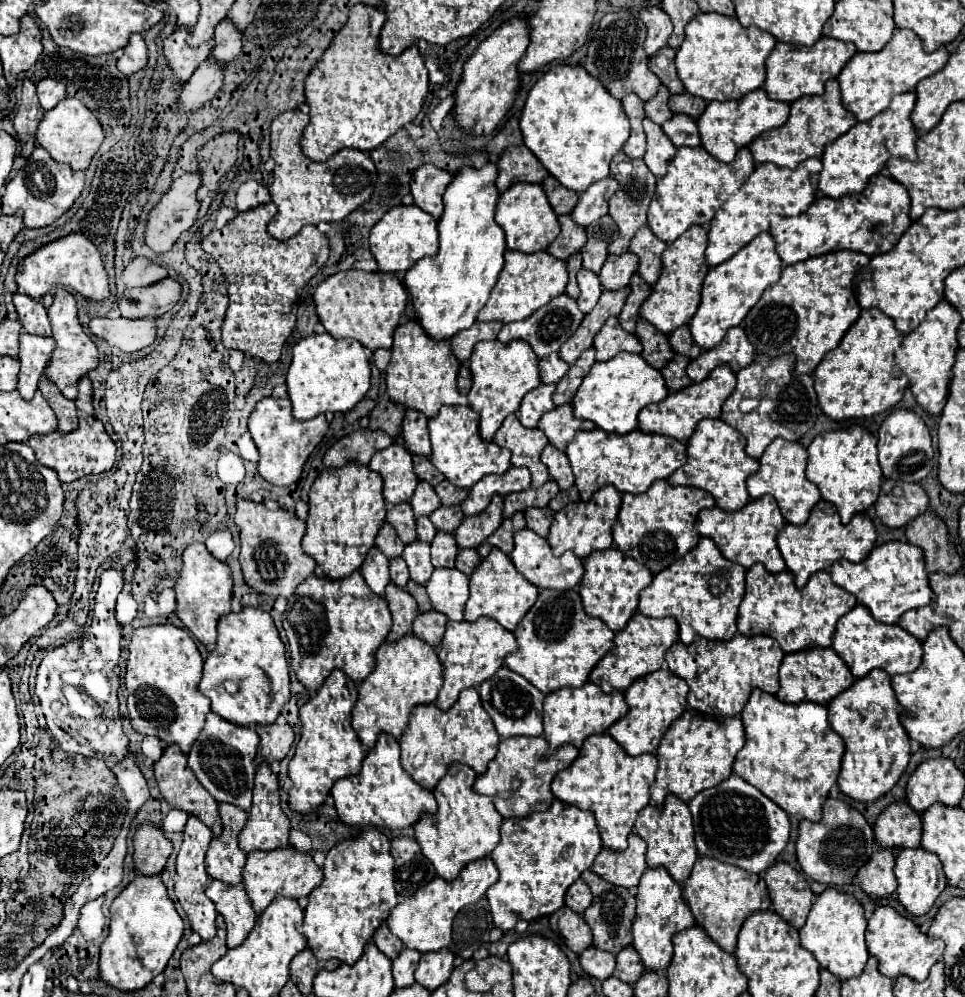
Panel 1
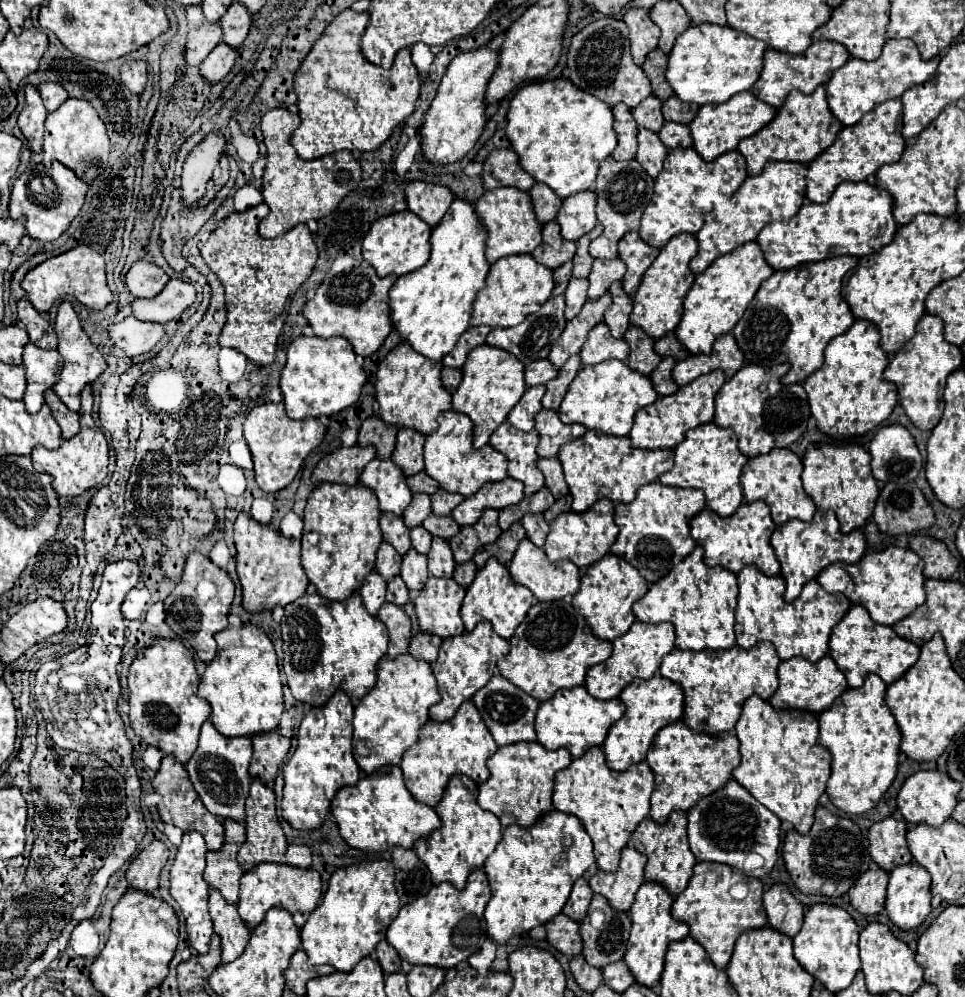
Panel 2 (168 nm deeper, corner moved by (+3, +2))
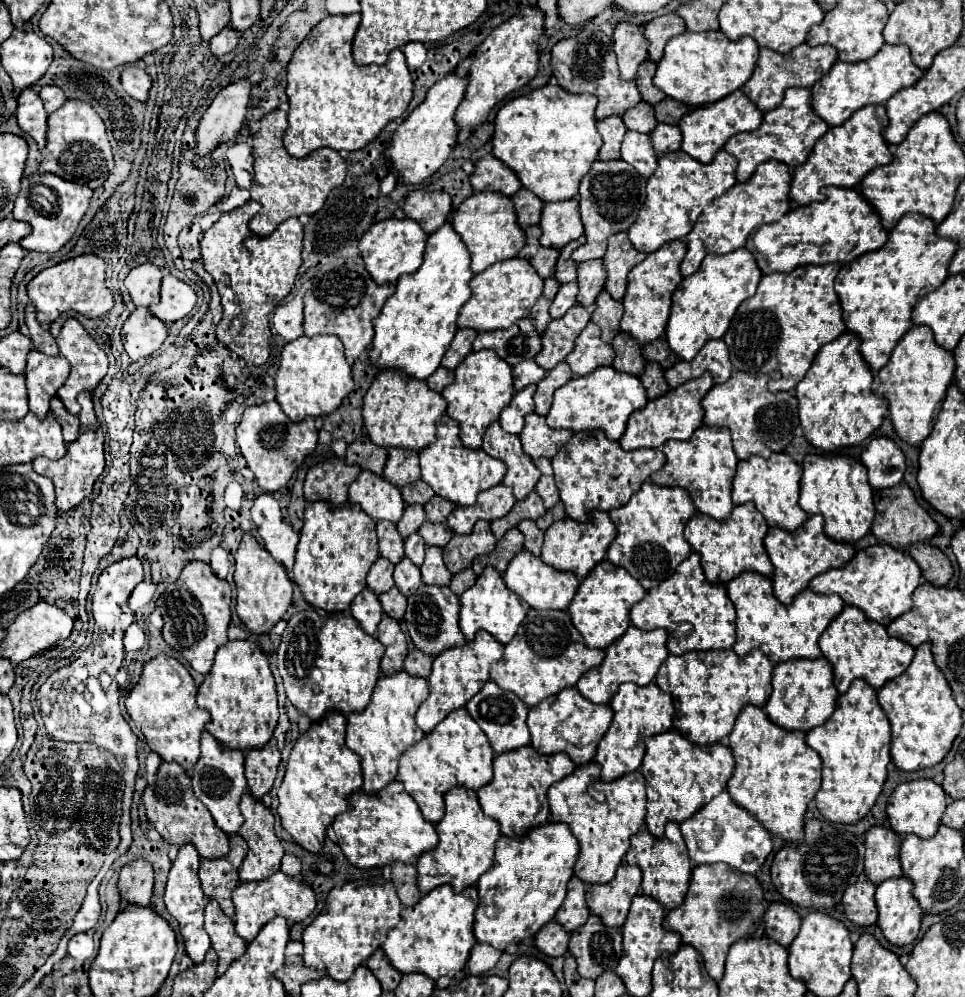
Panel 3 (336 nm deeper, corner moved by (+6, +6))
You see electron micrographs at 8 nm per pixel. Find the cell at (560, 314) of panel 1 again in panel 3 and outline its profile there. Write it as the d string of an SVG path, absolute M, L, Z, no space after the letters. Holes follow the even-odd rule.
M526 317L504 331L486 331L484 335L478 333L472 343L474 351L496 351L496 355L504 359L510 367L524 359L534 359L540 347L540 333L536 333L532 321Z

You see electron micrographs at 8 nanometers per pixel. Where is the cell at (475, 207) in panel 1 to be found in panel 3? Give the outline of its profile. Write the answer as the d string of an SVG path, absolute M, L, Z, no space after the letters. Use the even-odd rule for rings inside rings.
M446 223L444 227L440 227L436 233L432 233L428 237L426 243L426 253L424 253L424 263L422 267L412 273L412 275L402 275L396 281L396 293L384 303L382 313L376 317L374 323L374 341L372 341L372 349L368 353L368 361L378 367L378 369L392 369L392 371L400 371L406 377L418 379L418 381L426 381L438 367L440 361L452 341L452 337L456 335L456 319L458 313L462 309L462 305L470 299L470 279L472 279L472 271L470 271L470 257L466 253L468 249L464 247L464 243L460 241L460 235L456 235L456 231L452 229L450 223Z

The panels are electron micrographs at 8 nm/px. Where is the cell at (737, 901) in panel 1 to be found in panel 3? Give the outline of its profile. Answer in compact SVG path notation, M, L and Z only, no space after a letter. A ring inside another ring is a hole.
M716 863L716 867L708 867L708 865L694 867L686 899L680 907L666 913L664 929L678 933L682 937L684 945L692 945L702 955L702 963L704 963L708 975L712 975L714 981L720 981L724 975L724 959L728 955L730 945L740 939L764 937L764 921L762 921L764 913L766 913L766 901L764 901L764 893L762 893L758 879L754 875L744 875L744 873L732 871L730 867L724 867L724 863Z

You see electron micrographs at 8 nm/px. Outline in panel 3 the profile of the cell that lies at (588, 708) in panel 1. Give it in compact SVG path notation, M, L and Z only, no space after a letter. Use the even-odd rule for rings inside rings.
M564 689L560 695L552 695L530 709L528 713L528 729L530 729L530 745L540 755L554 755L554 753L566 753L578 767L586 765L594 759L598 741L606 733L606 729L612 723L612 709L610 707L596 707L594 703L588 703L580 691Z

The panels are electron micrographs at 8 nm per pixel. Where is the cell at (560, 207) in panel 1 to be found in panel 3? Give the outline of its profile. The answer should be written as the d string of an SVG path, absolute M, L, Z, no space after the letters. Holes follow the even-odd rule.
M520 189L520 191L512 197L512 203L514 203L514 211L516 211L518 225L520 225L522 229L532 227L532 225L538 225L538 221L540 221L540 211L542 211L544 203L540 203L540 199L536 199L536 195L532 195L532 191Z

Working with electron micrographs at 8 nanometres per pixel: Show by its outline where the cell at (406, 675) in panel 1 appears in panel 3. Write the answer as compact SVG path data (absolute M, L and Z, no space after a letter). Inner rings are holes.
M398 671L396 675L390 675L390 677L380 677L376 687L374 687L374 693L372 693L372 699L368 703L368 707L362 711L362 713L352 713L350 719L348 719L348 729L346 729L346 745L362 757L362 773L364 773L364 791L366 793L378 793L386 787L386 783L392 783L394 777L396 777L396 771L398 771L398 759L402 757L402 753L410 747L410 745L416 745L424 733L420 731L420 727L416 725L414 721L414 715L418 711L418 707L428 699L428 681L426 679L416 679L416 677L410 677L406 671Z

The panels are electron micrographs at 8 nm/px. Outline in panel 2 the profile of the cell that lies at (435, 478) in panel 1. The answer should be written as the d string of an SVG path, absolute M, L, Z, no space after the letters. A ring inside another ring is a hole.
M425 471L415 473L415 475L409 475L409 477L407 477L407 485L409 485L409 489L411 489L413 493L427 493L427 495L435 493L437 487L439 487L439 483L437 483L435 479L431 479Z

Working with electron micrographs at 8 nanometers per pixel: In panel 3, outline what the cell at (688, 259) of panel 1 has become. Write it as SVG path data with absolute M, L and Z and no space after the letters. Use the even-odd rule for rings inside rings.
M682 241L666 243L664 247L660 247L660 251L646 255L646 259L628 273L628 289L622 299L624 315L620 319L620 331L630 333L630 337L634 337L640 345L656 341L658 337L664 335L664 327L668 323L670 305L672 305L670 299L674 289L682 281L680 263L684 255L686 255L686 245Z

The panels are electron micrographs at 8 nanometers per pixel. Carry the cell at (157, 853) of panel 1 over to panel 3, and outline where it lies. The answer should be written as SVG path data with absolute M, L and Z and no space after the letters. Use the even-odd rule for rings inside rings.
M136 859L120 871L118 893L124 903L150 907L152 885L154 885L154 873L152 865L146 859Z

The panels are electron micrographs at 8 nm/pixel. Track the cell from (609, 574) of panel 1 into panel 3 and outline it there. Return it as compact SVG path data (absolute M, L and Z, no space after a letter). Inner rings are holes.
M604 559L580 583L578 593L568 607L568 613L574 627L580 631L584 645L588 645L590 649L606 649L626 633L626 629L630 627L630 609L632 605L642 601L644 595L644 587L640 587L640 583L636 583L636 579L628 575L628 571L624 571L622 567L612 567L612 563L606 563Z

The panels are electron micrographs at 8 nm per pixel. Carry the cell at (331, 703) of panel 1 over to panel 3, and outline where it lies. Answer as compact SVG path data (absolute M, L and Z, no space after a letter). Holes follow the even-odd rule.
M332 711L324 719L312 723L308 733L296 741L288 759L286 775L278 789L280 823L292 835L292 839L310 853L322 851L326 829L338 813L350 809L350 795L362 789L360 757L346 747L344 737L346 719L338 711Z

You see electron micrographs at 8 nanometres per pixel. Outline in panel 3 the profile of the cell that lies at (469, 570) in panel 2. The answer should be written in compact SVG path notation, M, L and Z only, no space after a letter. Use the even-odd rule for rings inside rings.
M468 569L468 571L462 571L460 575L454 575L448 587L450 587L450 591L452 591L454 595L460 597L466 589L470 589L470 587L474 585L474 581L476 581L476 575L474 575L472 569Z

